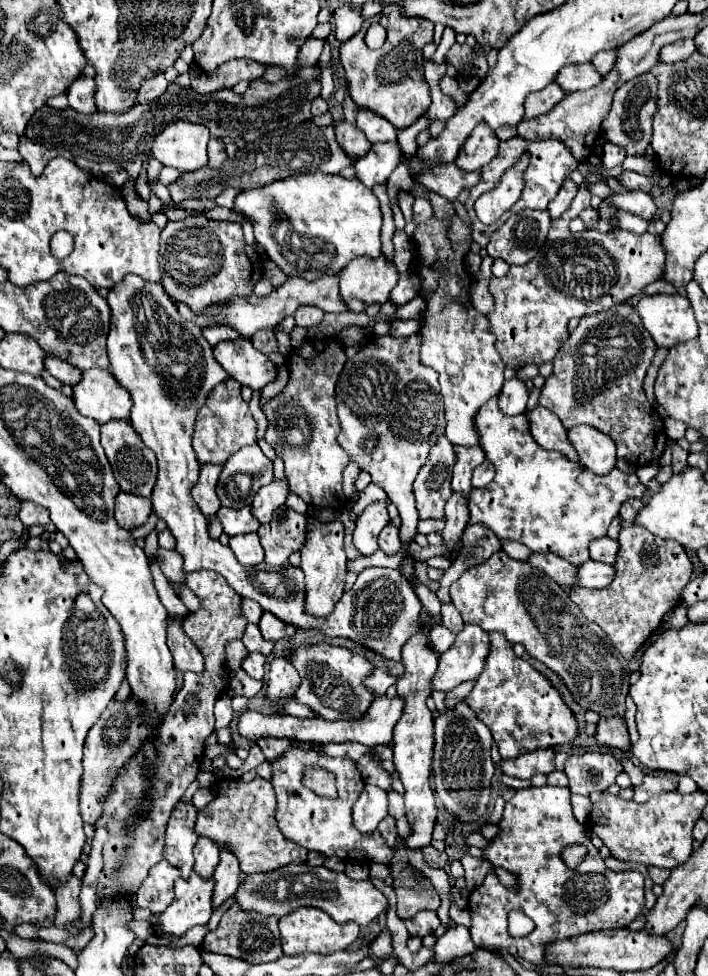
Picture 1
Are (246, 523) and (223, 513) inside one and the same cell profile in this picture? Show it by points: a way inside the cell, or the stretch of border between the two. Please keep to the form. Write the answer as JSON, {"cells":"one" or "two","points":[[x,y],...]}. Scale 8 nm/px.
{"cells":"one","points":[[239,525]]}

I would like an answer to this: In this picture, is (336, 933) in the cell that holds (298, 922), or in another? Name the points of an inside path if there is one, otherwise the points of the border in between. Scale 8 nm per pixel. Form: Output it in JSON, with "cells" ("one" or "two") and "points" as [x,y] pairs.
{"cells":"one","points":[[314,930]]}

